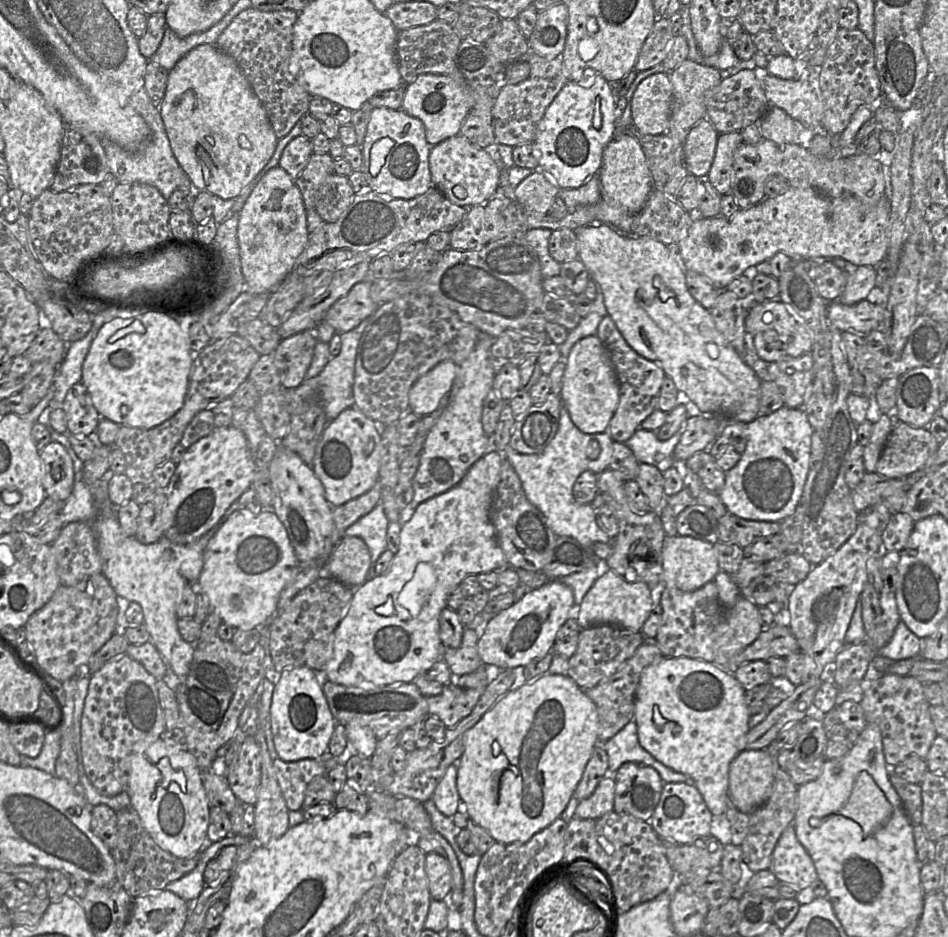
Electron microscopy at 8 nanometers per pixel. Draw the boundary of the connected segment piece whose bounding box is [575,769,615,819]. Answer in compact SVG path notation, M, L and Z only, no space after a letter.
M608 769L605 776L597 785L595 791L588 798L579 801L577 808L575 810L575 817L582 819L599 818L604 814L612 811L614 809L614 796L615 796L614 779L615 772L612 773L611 770Z

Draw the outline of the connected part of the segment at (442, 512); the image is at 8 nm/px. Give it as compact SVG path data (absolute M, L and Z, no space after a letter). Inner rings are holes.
M499 452L485 454L457 485L417 506L411 519L401 527L399 547L387 571L353 588L347 611L334 631L333 656L325 665L325 679L344 686L414 683L418 676L426 675L441 660L440 614L447 607L451 590L459 586L466 576L498 572L510 567L490 515L503 459ZM388 596L393 600L394 614L390 617L379 616L377 606Z

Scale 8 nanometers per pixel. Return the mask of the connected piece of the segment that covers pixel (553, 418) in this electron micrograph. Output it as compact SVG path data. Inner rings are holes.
M549 393L544 403L531 405L515 417L509 446L522 454L538 454L552 441L562 407L558 395Z

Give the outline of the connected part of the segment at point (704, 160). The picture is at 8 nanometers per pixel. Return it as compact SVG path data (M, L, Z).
M707 118L690 129L683 147L684 165L689 174L705 176L711 167L719 133Z

